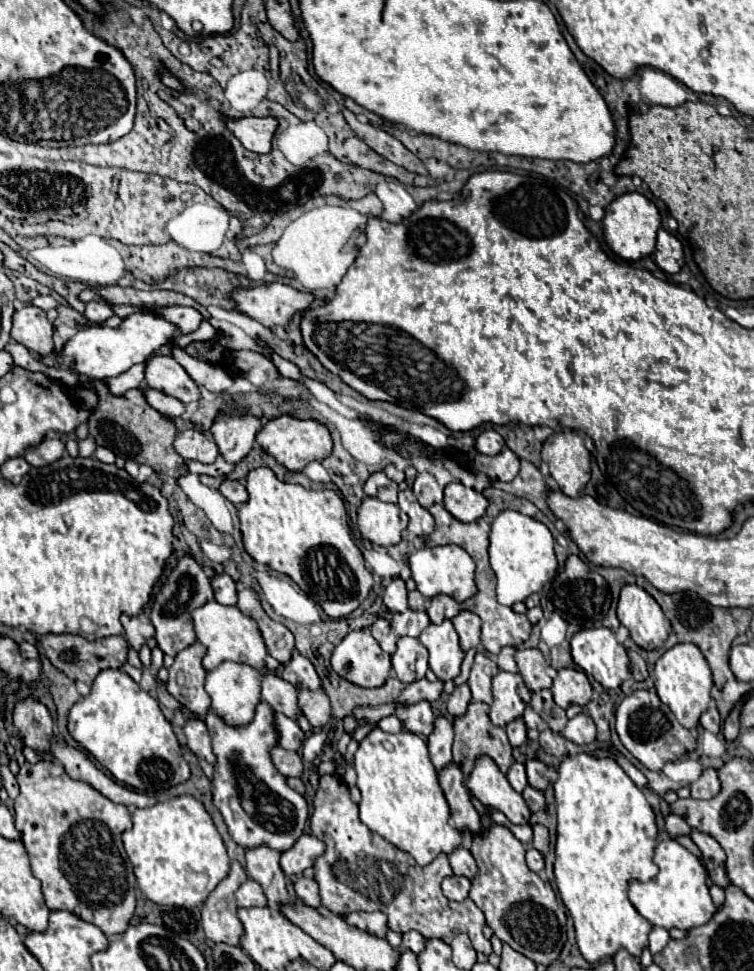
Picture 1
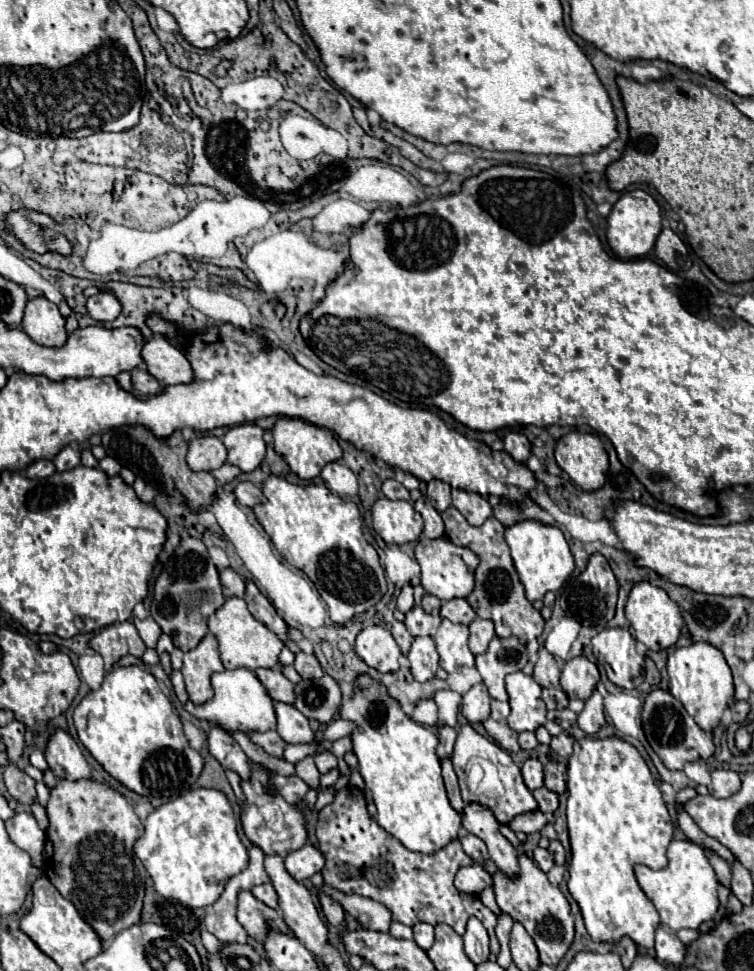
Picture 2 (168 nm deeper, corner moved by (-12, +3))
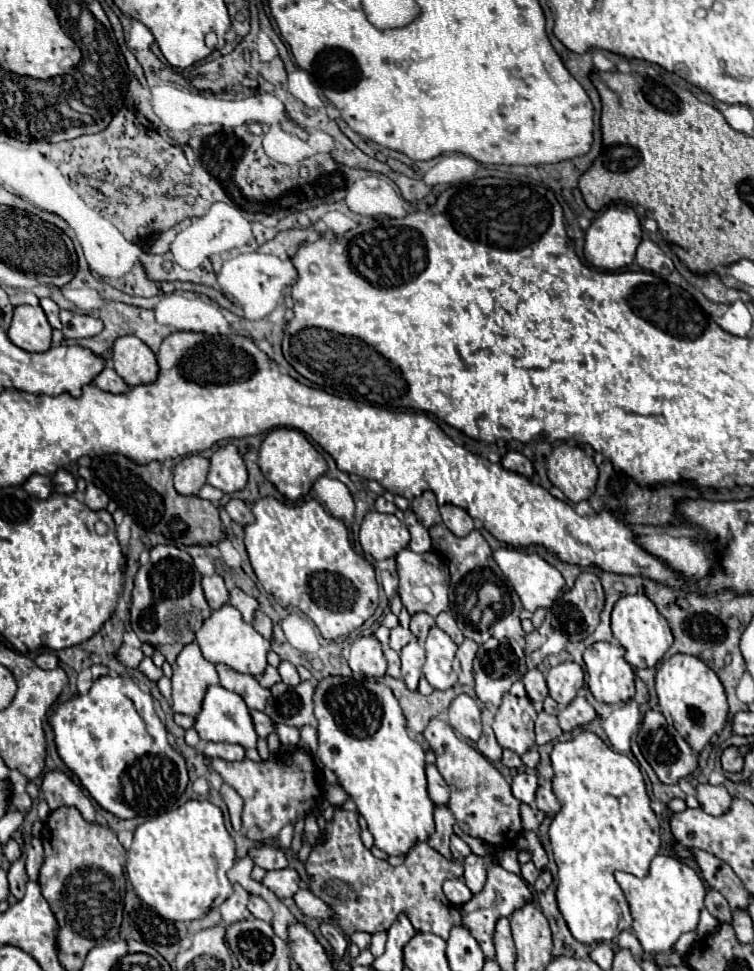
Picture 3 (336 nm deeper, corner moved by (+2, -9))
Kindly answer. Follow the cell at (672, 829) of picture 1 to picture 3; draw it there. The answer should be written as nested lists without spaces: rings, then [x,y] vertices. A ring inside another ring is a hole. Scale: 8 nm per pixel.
[[[710,888],[710,890],[706,892],[704,904],[706,904],[708,912],[710,912],[714,918],[718,918],[720,922],[730,922],[730,920],[732,920],[732,916],[730,916],[730,906],[726,904],[726,898],[724,898],[718,890]]]

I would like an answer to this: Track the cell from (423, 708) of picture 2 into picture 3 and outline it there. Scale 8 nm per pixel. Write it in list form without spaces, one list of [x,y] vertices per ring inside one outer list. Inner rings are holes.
[[[434,718],[424,730],[424,738],[436,754],[436,768],[450,788],[448,808],[452,810],[456,824],[470,836],[476,836],[488,844],[510,844],[520,832],[520,802],[514,800],[506,778],[486,760],[474,746],[460,740],[448,722]]]

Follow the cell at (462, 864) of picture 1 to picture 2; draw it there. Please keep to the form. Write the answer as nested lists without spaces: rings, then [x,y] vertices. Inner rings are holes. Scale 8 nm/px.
[[[466,834],[460,842],[462,842],[464,852],[466,852],[470,858],[474,858],[476,862],[484,862],[484,860],[490,858],[490,856],[488,856],[488,848],[486,848],[486,844],[484,844],[478,836]]]

